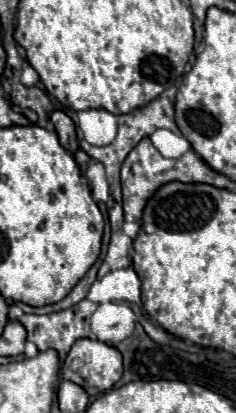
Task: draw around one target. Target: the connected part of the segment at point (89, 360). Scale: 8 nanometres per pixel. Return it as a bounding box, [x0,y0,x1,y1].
[63,338,123,396]

